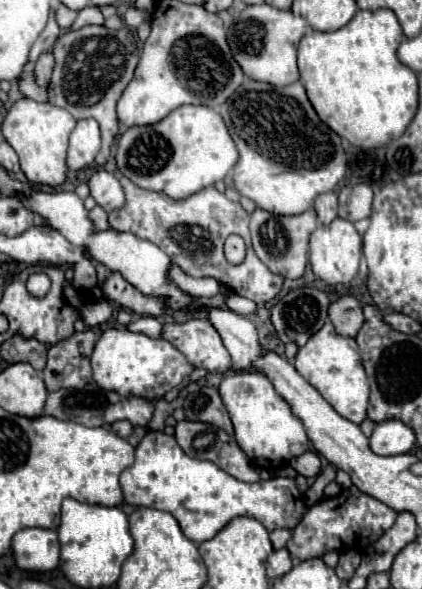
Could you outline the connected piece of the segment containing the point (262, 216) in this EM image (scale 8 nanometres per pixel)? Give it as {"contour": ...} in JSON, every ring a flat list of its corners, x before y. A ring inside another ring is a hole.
{"contour":[[255,209,251,215,251,239,257,257,277,275,287,279,299,279,307,267,307,251,309,251,309,237,317,229,317,213,315,209,307,209,305,213,279,217,263,209]]}

